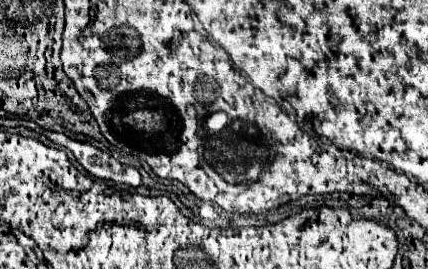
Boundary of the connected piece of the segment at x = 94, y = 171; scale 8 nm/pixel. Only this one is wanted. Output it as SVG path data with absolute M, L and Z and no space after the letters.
M29 120L29 128L37 133L42 133L44 137L48 137L50 141L54 141L60 147L66 147L74 153L74 157L78 159L78 163L92 175L98 179L108 179L114 183L126 183L132 187L140 185L140 173L136 167L124 165L120 161L116 161L112 155L92 147L86 141L76 141L66 137L64 133L56 133L56 131L43 131L43 129L35 122Z

